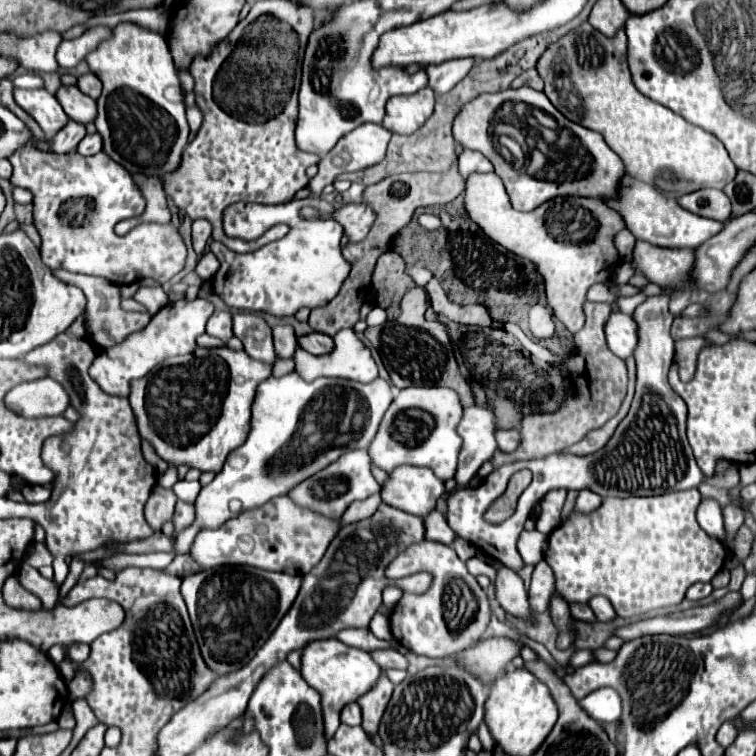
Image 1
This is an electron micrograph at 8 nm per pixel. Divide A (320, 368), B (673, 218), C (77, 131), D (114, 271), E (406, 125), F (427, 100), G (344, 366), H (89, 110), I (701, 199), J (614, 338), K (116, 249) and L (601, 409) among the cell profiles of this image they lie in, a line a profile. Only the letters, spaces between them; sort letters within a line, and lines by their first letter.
A G
B
C
D K
E F
H
I
J
L

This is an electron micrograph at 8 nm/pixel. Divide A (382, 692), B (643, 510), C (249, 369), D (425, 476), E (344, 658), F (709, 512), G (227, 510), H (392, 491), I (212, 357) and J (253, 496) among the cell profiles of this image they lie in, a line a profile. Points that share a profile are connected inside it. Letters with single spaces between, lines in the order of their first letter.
A
B
C I
D H
E
F
G J

